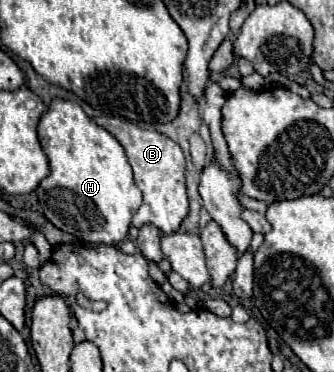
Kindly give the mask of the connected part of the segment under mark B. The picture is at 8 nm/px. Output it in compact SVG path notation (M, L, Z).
M98 116L98 118L94 118L94 122L102 128L106 128L122 144L122 148L126 150L128 162L134 170L136 186L144 194L144 202L142 202L140 210L134 214L132 224L138 228L142 224L154 224L162 230L162 234L176 232L180 228L182 220L188 216L188 196L186 196L186 184L184 184L186 160L184 160L180 146L174 140L170 140L168 136L164 136L160 132L144 130L124 118Z

